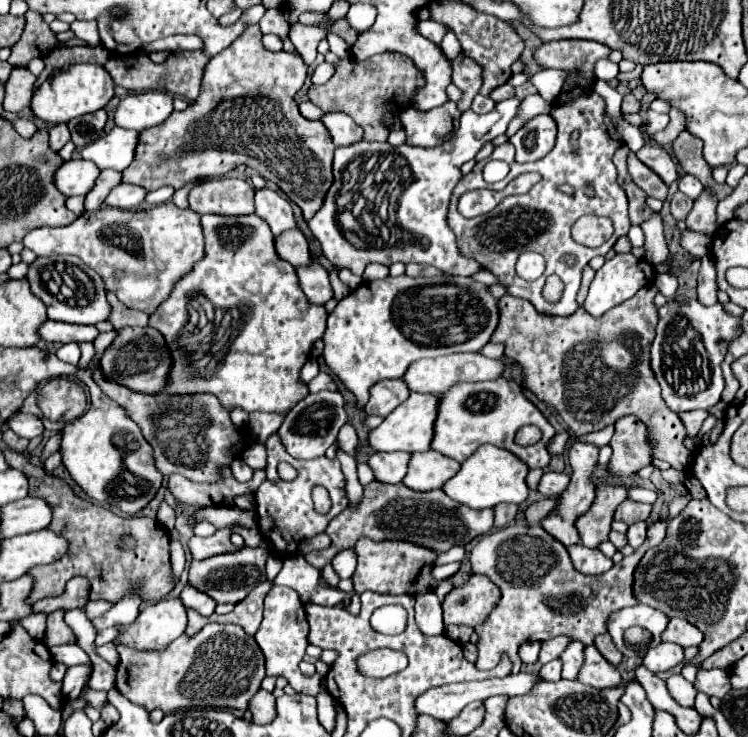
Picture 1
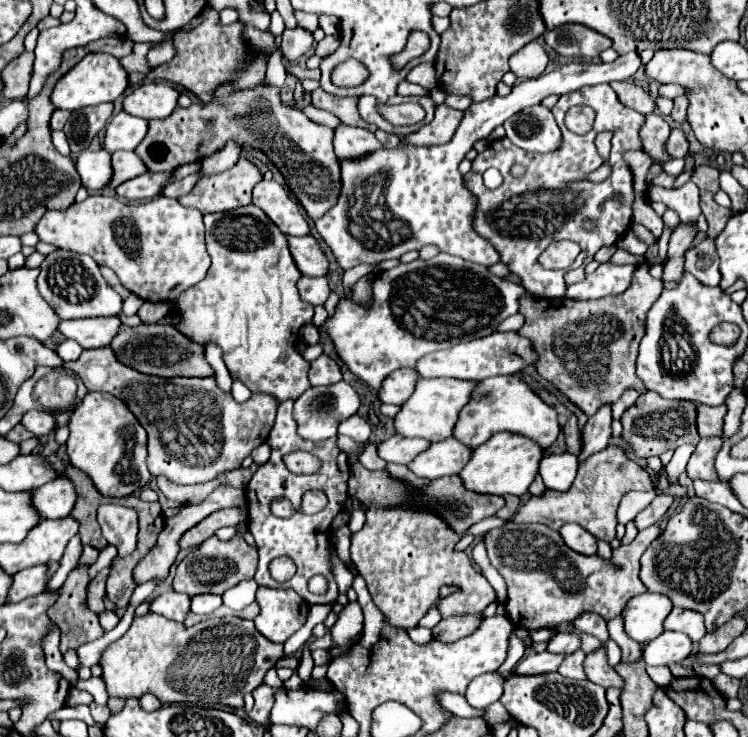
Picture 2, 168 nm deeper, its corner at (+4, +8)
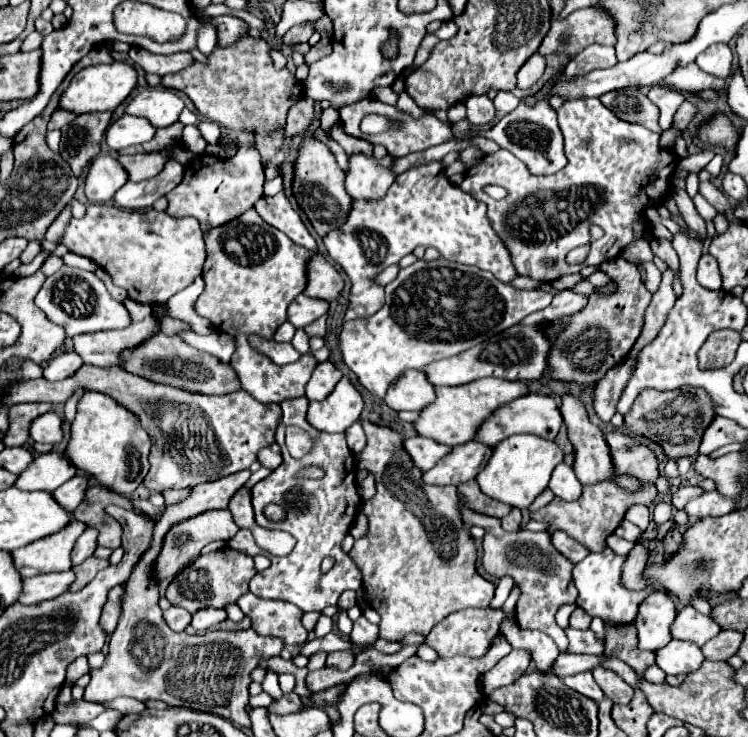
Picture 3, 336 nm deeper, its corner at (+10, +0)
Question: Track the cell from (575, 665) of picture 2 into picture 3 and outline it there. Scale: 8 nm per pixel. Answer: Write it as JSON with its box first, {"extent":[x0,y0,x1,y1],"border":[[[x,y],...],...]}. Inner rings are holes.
{"extent":[562,672,604,702],"border":[[[582,672],[582,674],[574,674],[574,676],[564,676],[562,682],[568,688],[572,688],[572,690],[576,690],[576,692],[580,692],[580,694],[596,700],[596,702],[600,702],[604,698],[604,692],[600,692],[600,688],[594,682],[594,678],[592,678],[590,672]]]}

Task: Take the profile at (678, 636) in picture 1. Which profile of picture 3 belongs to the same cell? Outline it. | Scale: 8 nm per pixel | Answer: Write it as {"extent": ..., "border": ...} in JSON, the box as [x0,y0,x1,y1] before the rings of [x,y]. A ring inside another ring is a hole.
{"extent":[672,606,720,646],"border":[[[692,606],[682,608],[678,612],[674,624],[672,624],[672,636],[674,638],[688,640],[688,642],[694,642],[698,646],[702,646],[704,642],[708,642],[718,632],[720,632],[720,626],[712,618],[700,614]]]}

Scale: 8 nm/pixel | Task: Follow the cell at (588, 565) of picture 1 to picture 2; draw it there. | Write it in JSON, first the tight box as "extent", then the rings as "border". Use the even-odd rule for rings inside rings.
{"extent":[560,524,596,554],"border":[[[566,524],[560,530],[560,536],[566,542],[566,546],[576,550],[578,554],[596,554],[596,538],[590,532],[586,532],[582,526]]]}

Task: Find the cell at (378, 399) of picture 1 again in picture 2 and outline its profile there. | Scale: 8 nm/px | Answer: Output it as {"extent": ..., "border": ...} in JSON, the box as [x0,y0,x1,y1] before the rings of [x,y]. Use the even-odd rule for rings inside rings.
{"extent":[380,368,420,406],"border":[[[398,368],[386,378],[386,384],[380,388],[380,400],[384,404],[398,404],[402,406],[414,392],[420,374],[414,368]]]}

